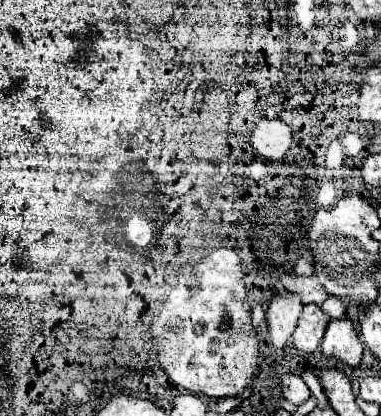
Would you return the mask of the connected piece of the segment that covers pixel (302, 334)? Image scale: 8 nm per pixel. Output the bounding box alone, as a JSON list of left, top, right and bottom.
[294,304,330,352]

